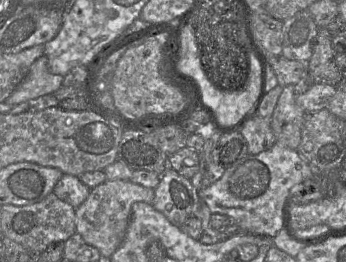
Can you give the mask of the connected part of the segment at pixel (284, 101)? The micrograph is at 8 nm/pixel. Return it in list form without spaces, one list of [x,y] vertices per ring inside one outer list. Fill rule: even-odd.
[[[294,85],[283,87],[271,117],[271,128],[277,144],[297,150],[302,136],[305,112],[297,105]]]

